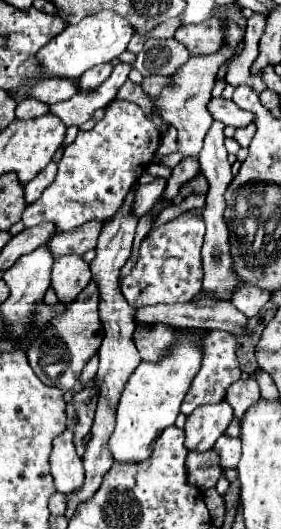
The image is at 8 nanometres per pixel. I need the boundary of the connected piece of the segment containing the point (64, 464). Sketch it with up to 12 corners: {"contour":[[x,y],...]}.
{"contour":[[73,435],[53,439],[49,471],[61,493],[83,483],[83,463]]}

